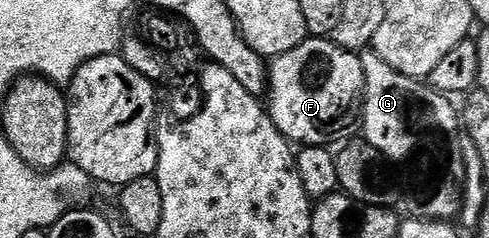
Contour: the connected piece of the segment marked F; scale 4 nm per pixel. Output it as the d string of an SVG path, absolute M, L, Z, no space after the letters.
M308 36L293 51L285 51L285 55L270 62L265 108L277 131L288 141L299 147L327 147L332 144L330 141L346 138L346 133L360 124L364 87L365 71L359 53L342 49L326 37Z

